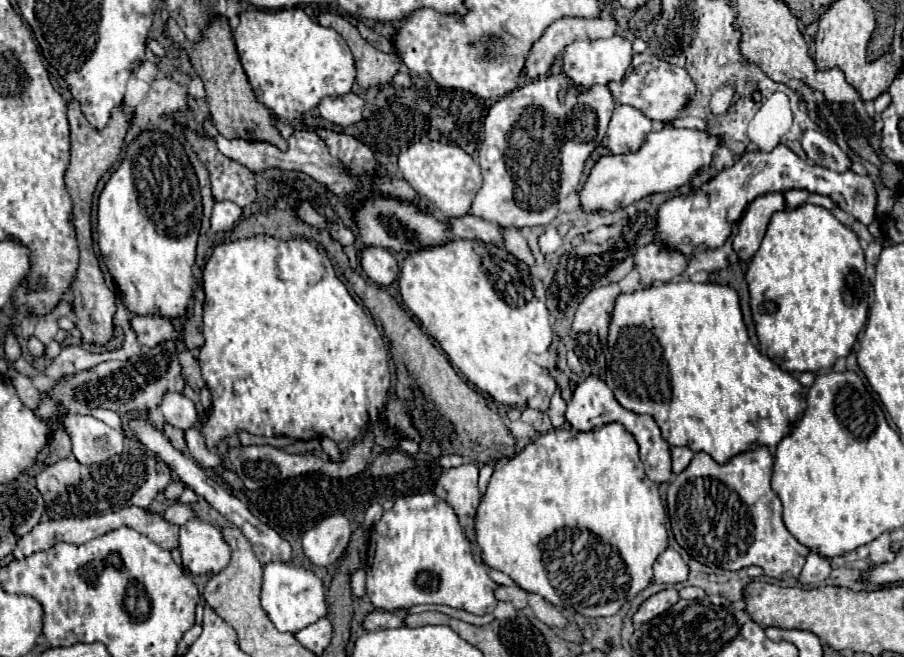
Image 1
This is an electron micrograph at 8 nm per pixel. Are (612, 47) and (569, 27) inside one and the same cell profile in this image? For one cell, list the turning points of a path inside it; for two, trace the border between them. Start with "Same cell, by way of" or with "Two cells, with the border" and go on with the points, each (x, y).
Two cells, with the border (559, 60), (562, 55), (562, 52), (564, 51), (564, 48), (568, 44), (571, 44), (576, 40), (606, 39), (616, 34)

